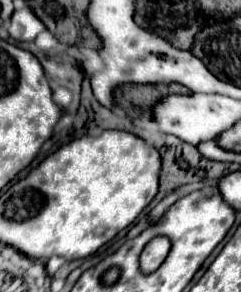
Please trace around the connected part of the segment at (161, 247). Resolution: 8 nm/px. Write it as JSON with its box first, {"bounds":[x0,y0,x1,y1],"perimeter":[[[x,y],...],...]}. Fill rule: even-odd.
{"bounds":[140,236,170,274],"perimeter":[[[157,236],[157,238],[149,240],[140,255],[141,272],[145,272],[145,274],[155,272],[157,266],[164,262],[170,247],[170,240],[167,240],[165,236]]]}

